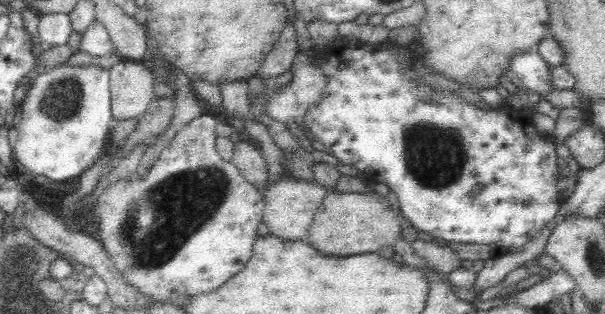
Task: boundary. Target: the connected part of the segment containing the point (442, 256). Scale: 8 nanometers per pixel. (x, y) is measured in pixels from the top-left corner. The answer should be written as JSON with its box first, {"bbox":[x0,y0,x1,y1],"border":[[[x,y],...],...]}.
{"bbox":[411,237,462,275],"border":[[[427,237],[411,241],[414,253],[423,258],[429,266],[443,275],[451,273],[453,270],[462,268],[460,262],[462,259],[456,254],[456,251],[447,244],[437,244]]]}

